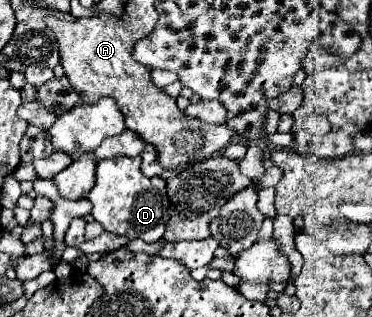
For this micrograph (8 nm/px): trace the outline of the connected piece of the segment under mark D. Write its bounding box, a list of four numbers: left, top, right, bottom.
[88,156,170,244]

